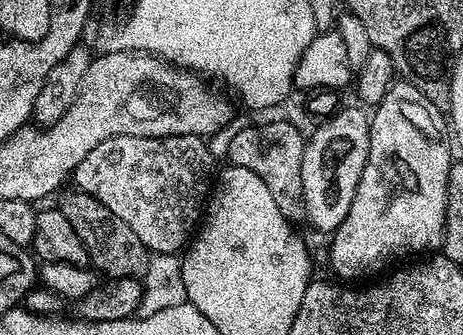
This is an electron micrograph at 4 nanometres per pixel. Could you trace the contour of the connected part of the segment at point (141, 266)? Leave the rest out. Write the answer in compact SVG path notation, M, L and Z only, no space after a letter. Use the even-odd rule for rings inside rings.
M70 189L63 197L62 203L60 202L60 210L64 217L68 217L72 229L76 229L80 241L84 241L84 249L88 249L90 267L98 270L102 277L138 279L145 276L152 253L144 245L144 241L140 241L140 237L136 237L136 233L132 233L132 229L128 229L128 225L124 225L124 221L120 221L120 217L116 217L112 209L108 209L108 205L96 201L96 197L88 193Z

